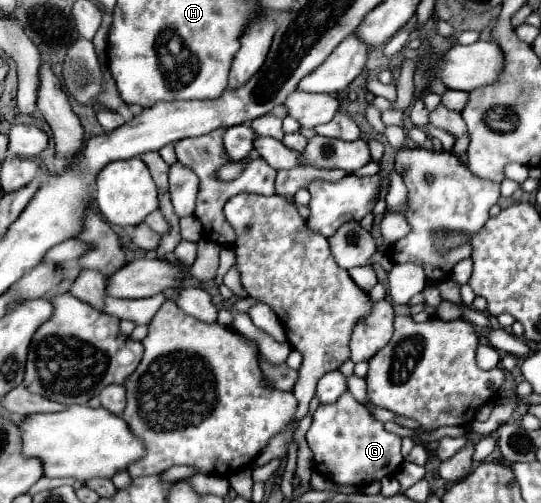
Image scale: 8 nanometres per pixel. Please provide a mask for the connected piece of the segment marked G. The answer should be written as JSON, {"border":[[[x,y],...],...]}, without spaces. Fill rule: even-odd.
{"border":[[[344,393],[336,403],[320,405],[316,409],[312,425],[306,433],[306,441],[314,453],[314,467],[340,485],[366,487],[368,483],[382,479],[376,475],[394,475],[404,461],[400,453],[402,439],[394,433],[388,433],[384,425],[376,421],[350,393]]]}

